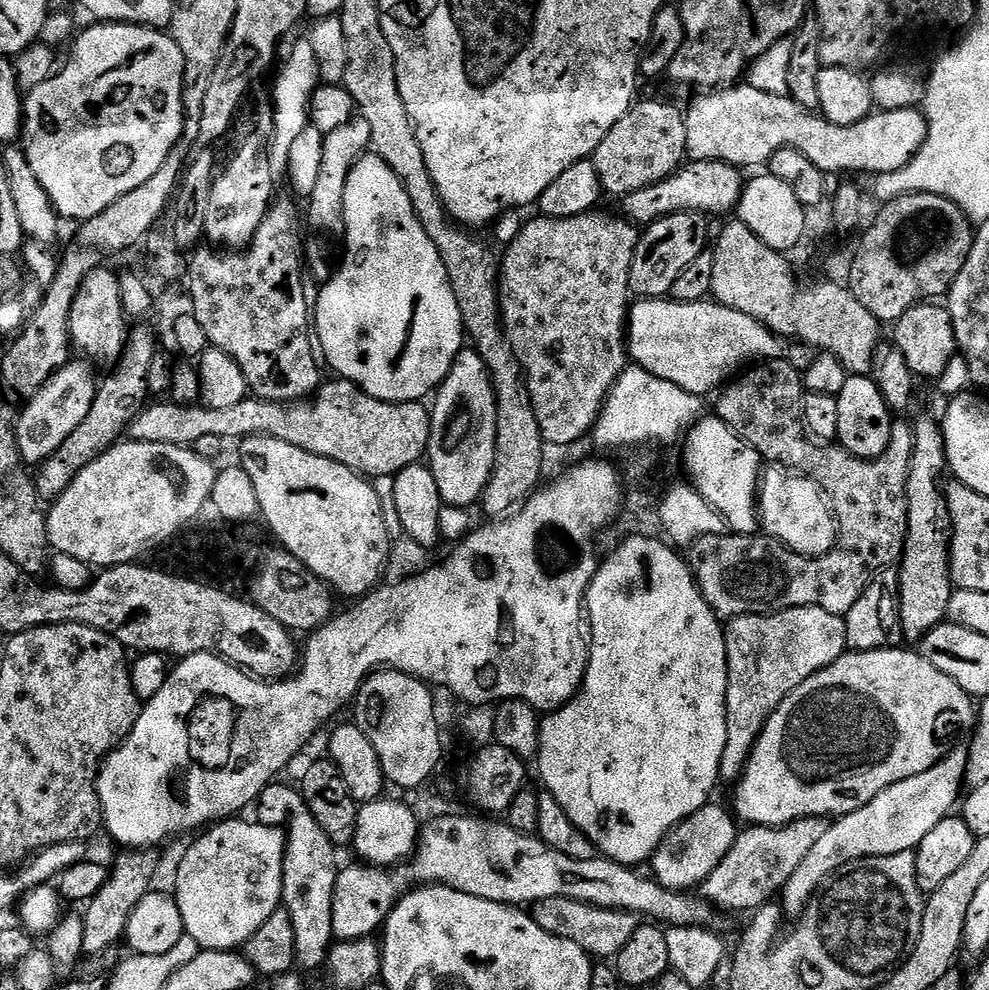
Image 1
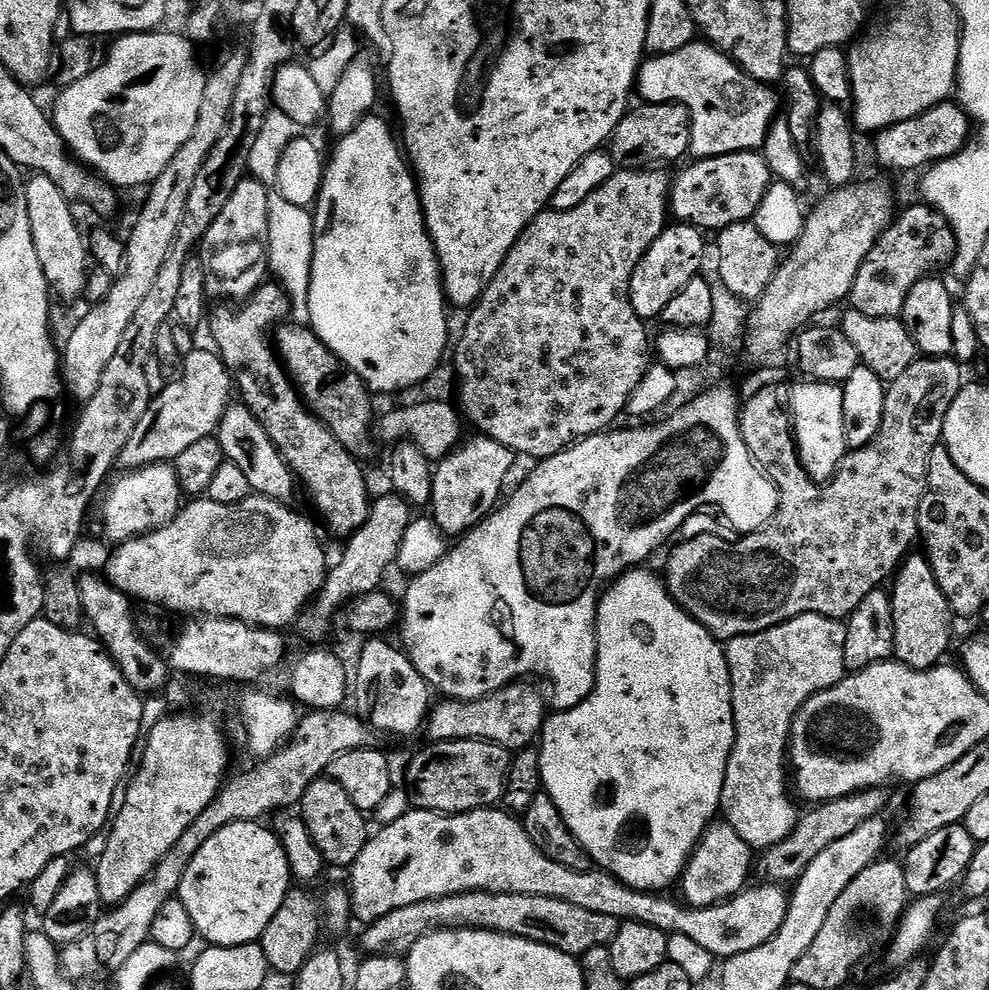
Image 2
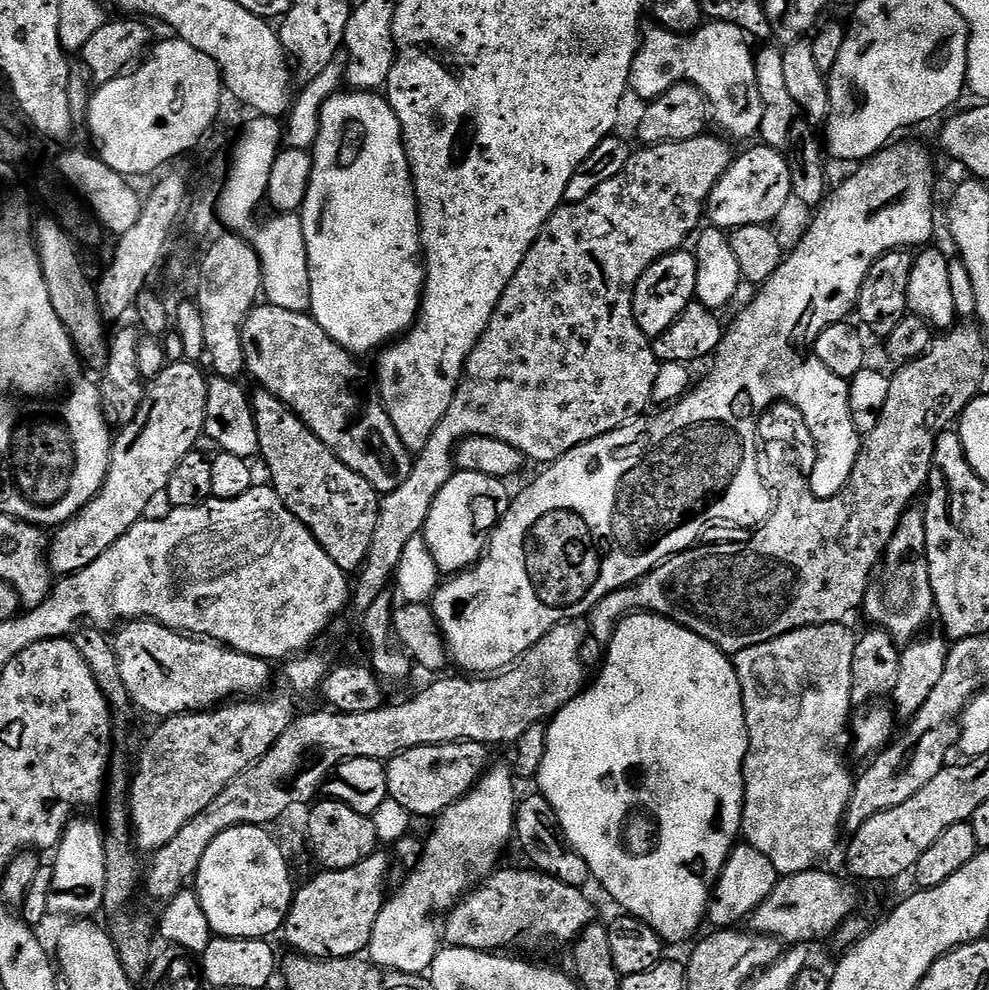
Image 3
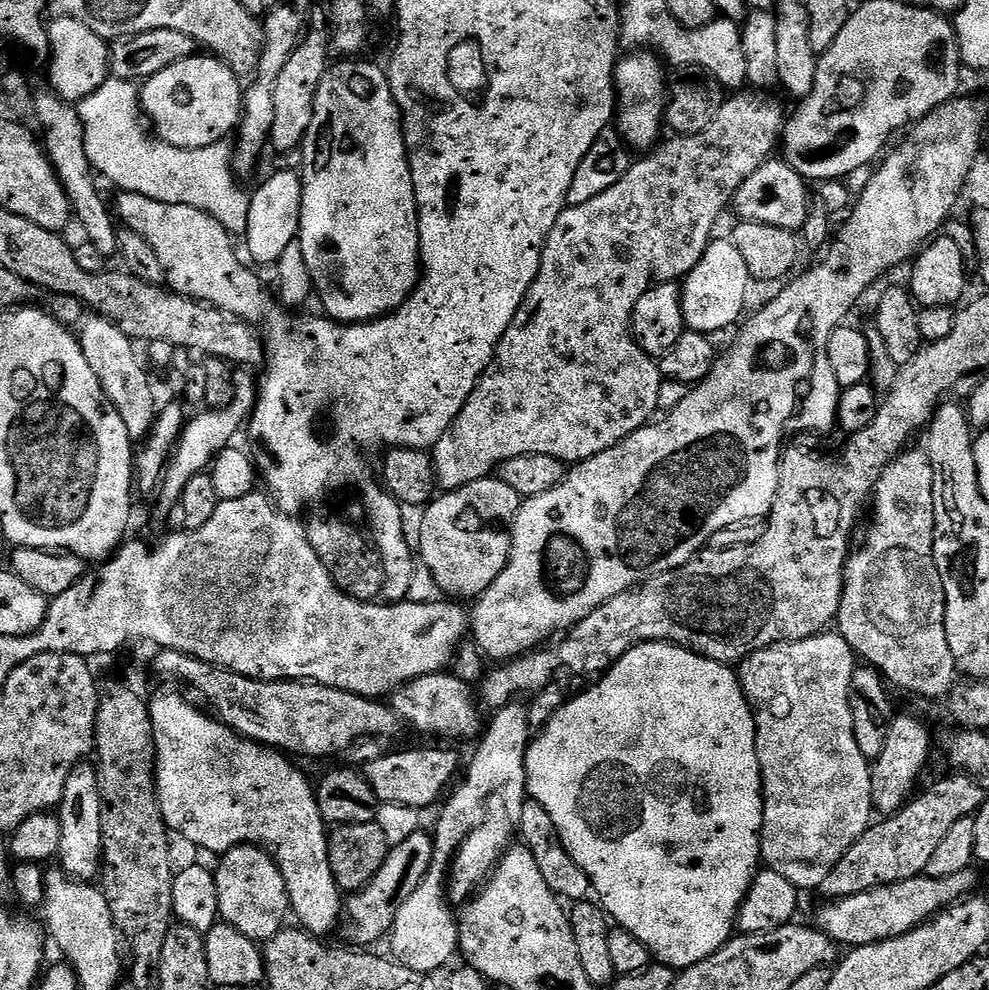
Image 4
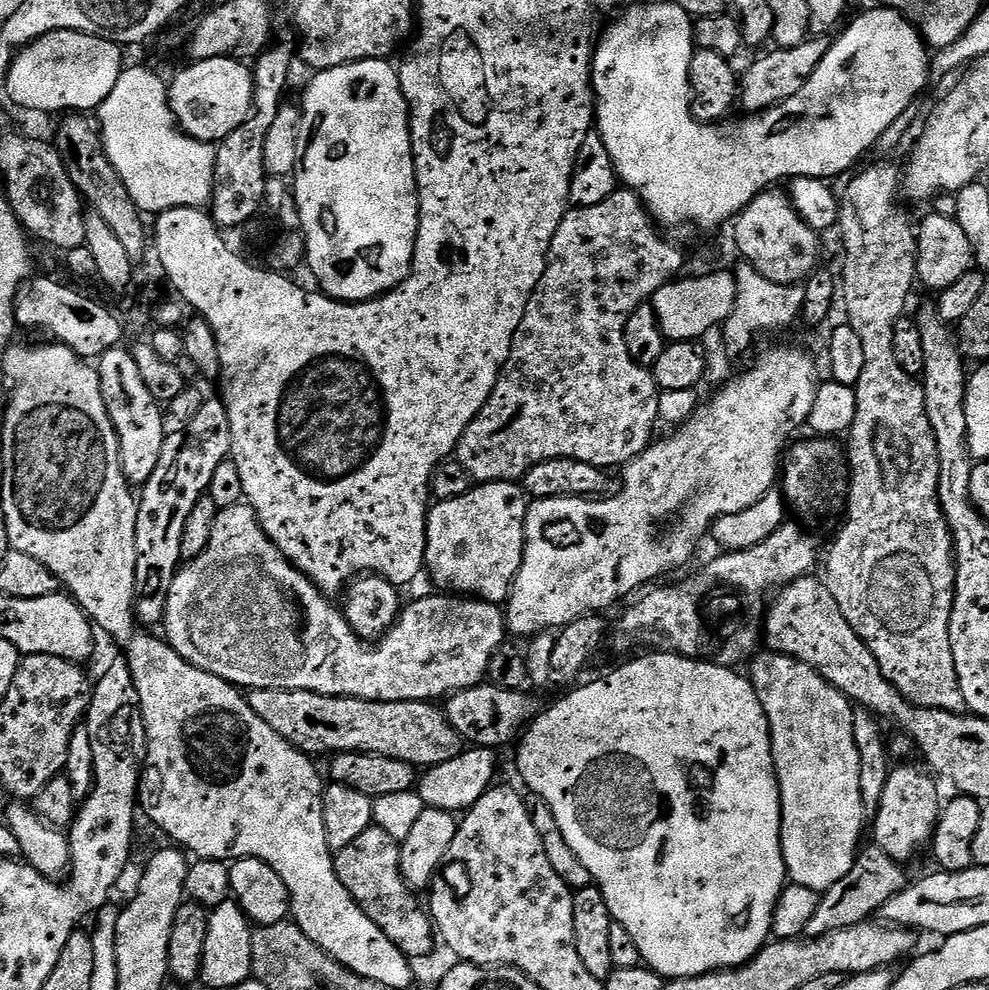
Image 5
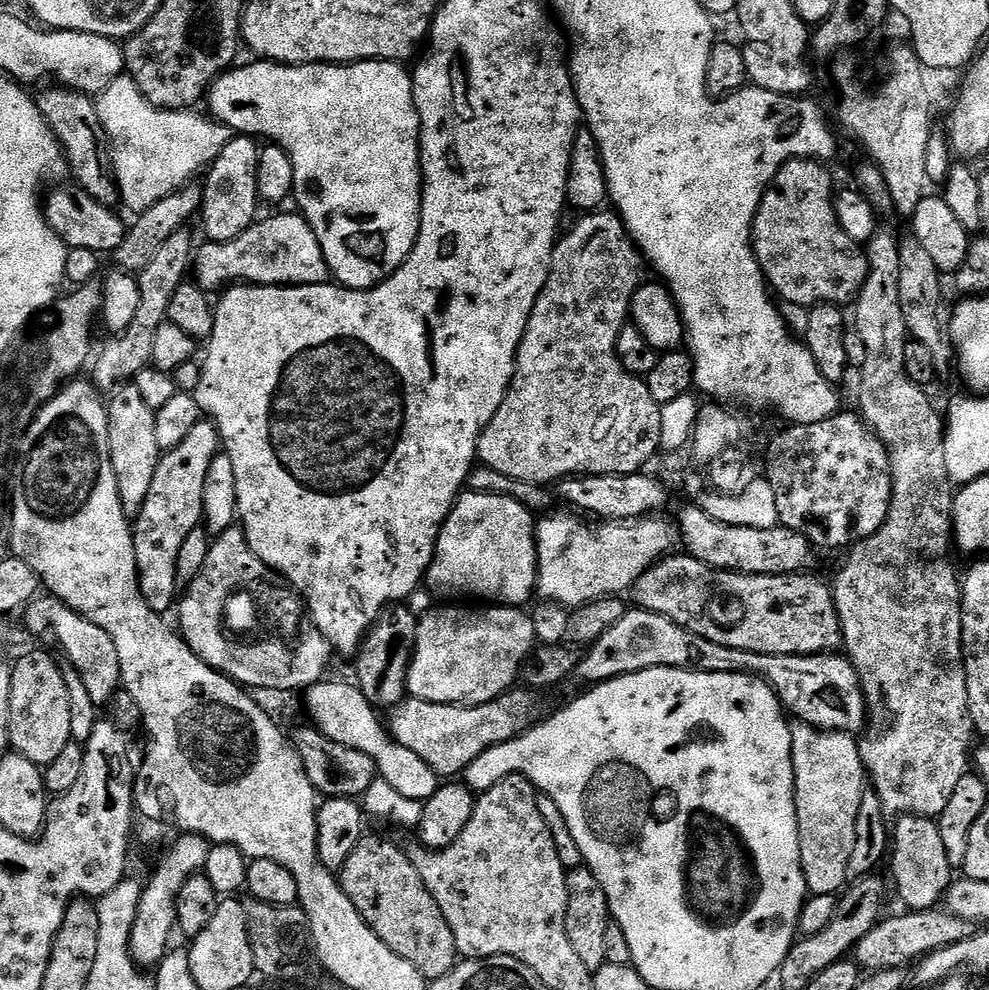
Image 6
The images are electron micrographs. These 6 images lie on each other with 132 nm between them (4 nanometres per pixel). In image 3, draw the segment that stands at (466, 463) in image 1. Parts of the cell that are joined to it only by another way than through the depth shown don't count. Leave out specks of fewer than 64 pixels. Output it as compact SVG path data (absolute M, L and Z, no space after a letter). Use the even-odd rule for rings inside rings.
M457 471L450 482L438 490L438 498L434 498L434 506L430 506L422 535L441 573L459 574L485 555L492 531L510 507L508 487L505 481L486 474Z

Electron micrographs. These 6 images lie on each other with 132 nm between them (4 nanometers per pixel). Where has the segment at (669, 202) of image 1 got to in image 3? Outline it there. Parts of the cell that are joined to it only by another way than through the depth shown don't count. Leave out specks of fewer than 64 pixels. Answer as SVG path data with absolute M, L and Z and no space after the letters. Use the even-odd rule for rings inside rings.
M757 143L757 148L748 148L737 155L722 174L722 178L708 195L706 220L713 228L735 230L755 224L771 225L784 212L784 207L793 199L791 172L788 156L779 148L769 148Z

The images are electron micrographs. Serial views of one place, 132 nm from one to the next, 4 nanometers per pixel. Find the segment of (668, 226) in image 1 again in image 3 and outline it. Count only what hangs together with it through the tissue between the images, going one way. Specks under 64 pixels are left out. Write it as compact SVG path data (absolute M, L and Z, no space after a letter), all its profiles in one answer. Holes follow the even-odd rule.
M681 250L671 252L646 270L642 278L638 278L636 289L632 295L632 309L634 322L638 322L638 330L650 338L666 334L678 318L682 318L682 310L696 300L696 287L698 286L698 262L691 251Z

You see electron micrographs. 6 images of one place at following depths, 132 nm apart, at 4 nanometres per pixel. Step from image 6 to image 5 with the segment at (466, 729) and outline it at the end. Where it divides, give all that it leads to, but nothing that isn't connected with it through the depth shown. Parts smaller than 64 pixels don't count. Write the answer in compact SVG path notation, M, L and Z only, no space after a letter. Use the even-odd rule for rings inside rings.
M254 688L247 693L248 705L254 710L254 714L258 714L262 718L262 722L266 722L266 726L273 728L282 738L286 738L286 742L290 742L294 747L302 752L309 754L317 754L316 752L328 752L327 754L335 754L337 752L377 752L386 758L398 758L407 764L416 765L417 769L427 770L441 764L442 762L450 762L450 758L458 758L460 752L465 751L466 741L460 737L458 730L454 730L454 726L450 726L447 715L443 711L436 709L437 705L432 702L422 700L411 700L410 702L382 702L381 700L359 700L353 696L327 696L326 694L318 694L317 692L307 692L306 690L286 690L285 688Z

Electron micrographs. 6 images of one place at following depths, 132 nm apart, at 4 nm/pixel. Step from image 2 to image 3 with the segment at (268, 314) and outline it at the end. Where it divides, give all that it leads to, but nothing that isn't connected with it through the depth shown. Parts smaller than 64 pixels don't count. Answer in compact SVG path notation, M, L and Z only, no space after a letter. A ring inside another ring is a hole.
M256 390L250 399L260 439L258 456L264 459L266 467L272 468L270 487L307 526L310 534L314 534L318 546L334 558L334 566L346 574L359 573L370 554L370 544L374 542L381 493L376 492L362 474L354 474L354 470L339 460L274 394Z

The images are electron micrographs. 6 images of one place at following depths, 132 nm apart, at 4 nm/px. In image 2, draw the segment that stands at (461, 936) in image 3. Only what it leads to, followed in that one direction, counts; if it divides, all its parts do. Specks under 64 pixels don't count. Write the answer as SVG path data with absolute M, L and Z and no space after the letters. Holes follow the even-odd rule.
M463 892L457 896L443 896L437 900L414 902L414 906L402 906L373 924L367 925L360 936L360 948L368 956L403 957L412 949L414 942L429 930L437 928L489 928L505 936L521 936L530 942L554 946L577 958L594 946L611 944L621 921L606 914L594 914L594 910L582 910L570 902L558 898L542 898L513 892Z

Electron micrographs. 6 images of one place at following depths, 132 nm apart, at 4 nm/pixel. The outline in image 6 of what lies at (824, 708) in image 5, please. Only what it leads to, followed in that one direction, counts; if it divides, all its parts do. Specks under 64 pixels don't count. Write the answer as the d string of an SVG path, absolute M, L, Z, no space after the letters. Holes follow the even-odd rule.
M796 722L792 724L792 761L796 775L798 846L806 886L813 896L836 896L850 880L848 867L854 850L854 821L858 819L858 805L866 791L860 746L855 735Z

